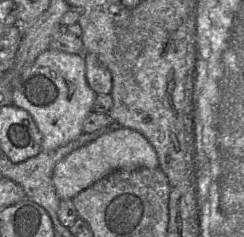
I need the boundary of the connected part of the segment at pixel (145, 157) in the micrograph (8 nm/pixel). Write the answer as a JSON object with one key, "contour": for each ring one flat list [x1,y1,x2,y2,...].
{"contour":[[118,128,72,151,54,167,53,184,60,200,72,200,77,194,117,169,155,169,159,159,154,147,138,131]]}

